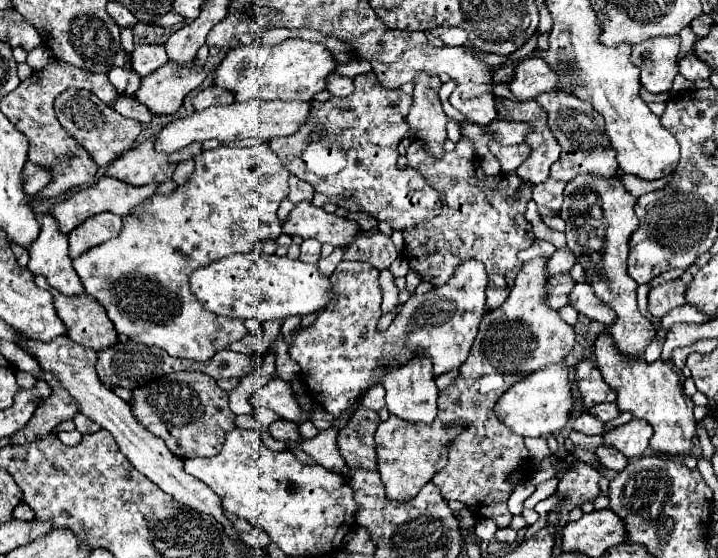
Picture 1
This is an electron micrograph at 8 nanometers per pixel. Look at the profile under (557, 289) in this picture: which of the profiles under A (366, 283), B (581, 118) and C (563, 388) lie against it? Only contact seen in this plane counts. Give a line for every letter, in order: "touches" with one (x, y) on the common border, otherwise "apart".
A: apart
B: apart
C: apart

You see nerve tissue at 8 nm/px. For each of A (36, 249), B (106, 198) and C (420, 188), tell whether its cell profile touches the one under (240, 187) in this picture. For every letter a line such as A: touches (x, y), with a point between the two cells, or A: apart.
A: touches (78, 276)
B: touches (148, 197)
C: touches (280, 160)

